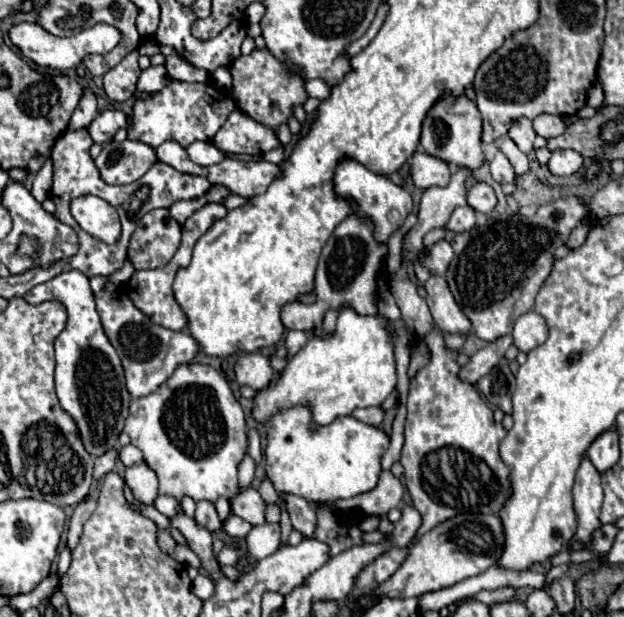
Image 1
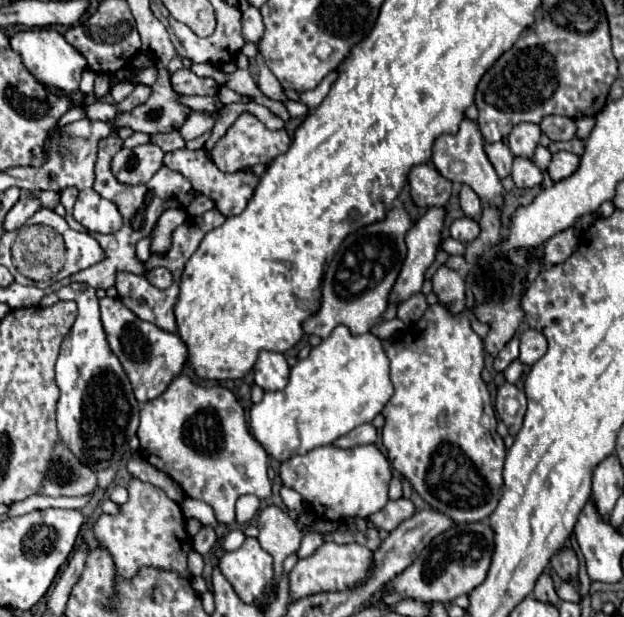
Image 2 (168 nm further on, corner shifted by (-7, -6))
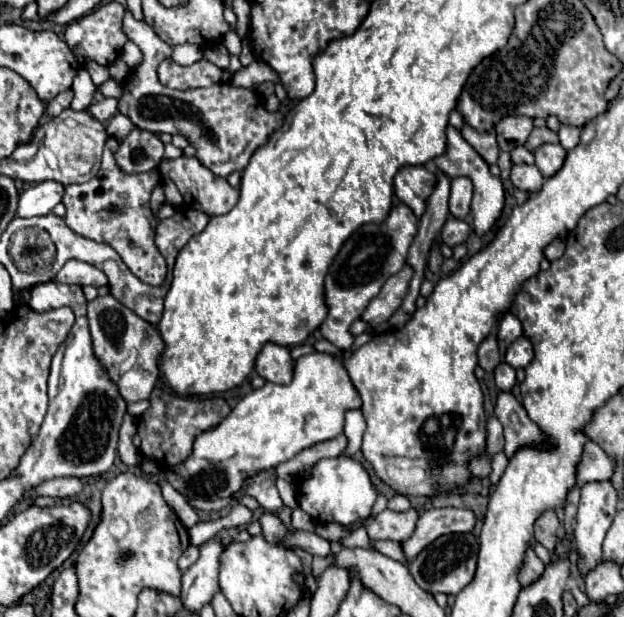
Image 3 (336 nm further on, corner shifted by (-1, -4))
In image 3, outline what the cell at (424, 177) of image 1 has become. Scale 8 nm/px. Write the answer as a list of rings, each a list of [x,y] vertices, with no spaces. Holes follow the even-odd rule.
[[[405,166],[395,174],[395,196],[407,204],[419,218],[425,212],[425,200],[433,192],[437,176],[425,166]]]

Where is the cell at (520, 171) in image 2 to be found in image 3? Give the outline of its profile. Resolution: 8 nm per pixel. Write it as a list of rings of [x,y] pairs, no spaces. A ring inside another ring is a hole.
[[[519,164],[511,168],[511,182],[515,184],[515,188],[523,190],[523,192],[537,192],[543,186],[543,176],[539,172],[537,166],[527,166],[527,164]]]

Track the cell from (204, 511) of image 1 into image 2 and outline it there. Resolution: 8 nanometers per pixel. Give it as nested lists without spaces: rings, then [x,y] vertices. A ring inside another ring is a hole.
[[[201,526],[199,534],[193,538],[193,546],[199,554],[207,554],[215,542],[217,542],[217,534],[213,526]]]

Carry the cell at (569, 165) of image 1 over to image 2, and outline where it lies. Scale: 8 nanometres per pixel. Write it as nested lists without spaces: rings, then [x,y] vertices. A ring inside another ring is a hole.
[[[557,152],[557,154],[553,154],[553,160],[551,160],[547,172],[549,172],[551,180],[559,182],[559,180],[569,178],[579,168],[579,164],[581,164],[581,158],[577,154],[573,154],[573,152]]]

